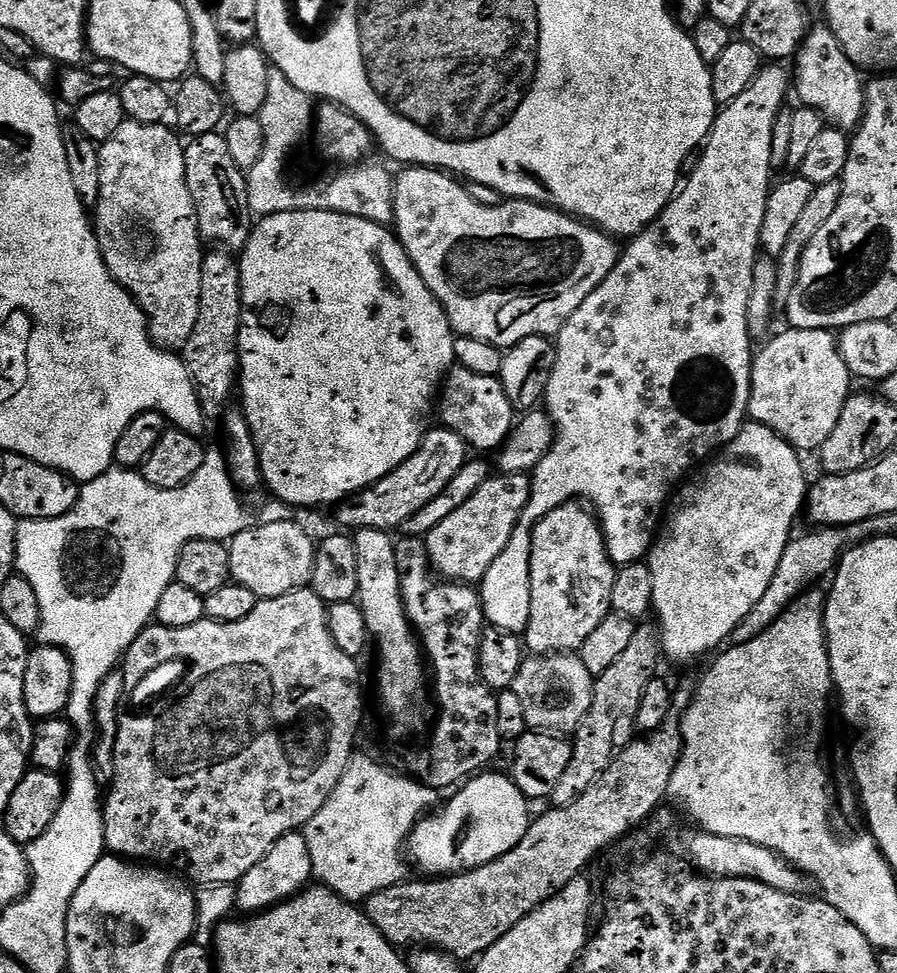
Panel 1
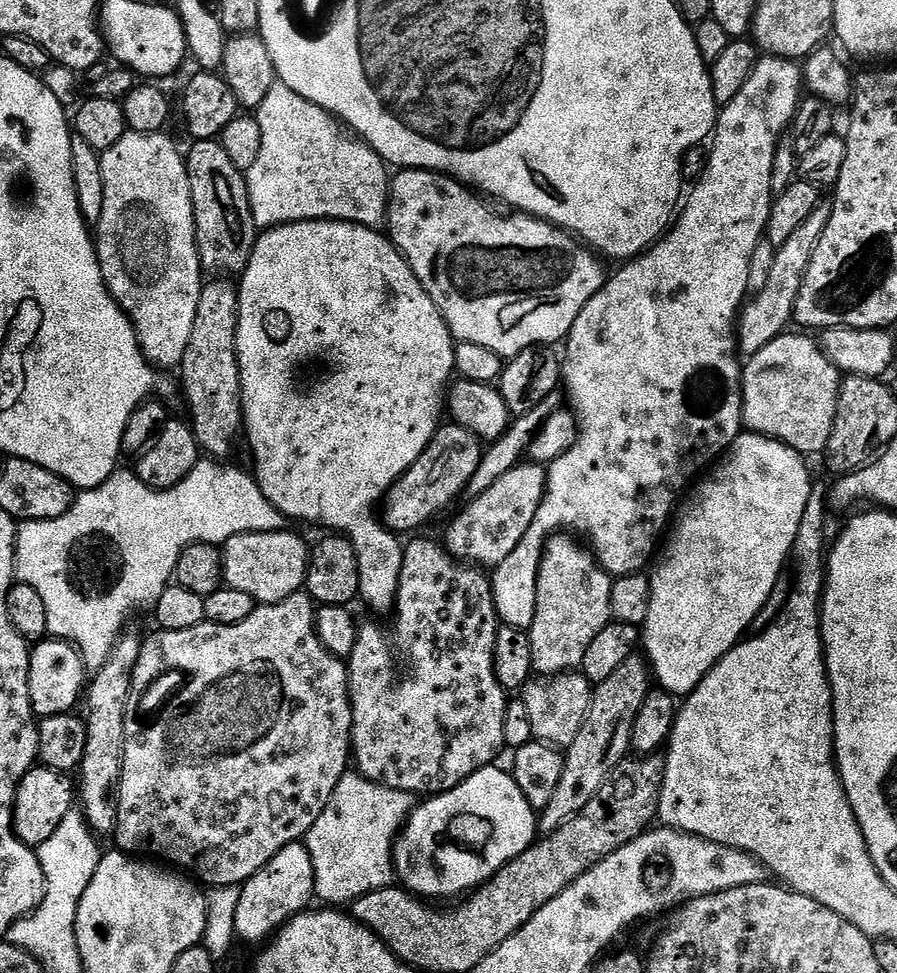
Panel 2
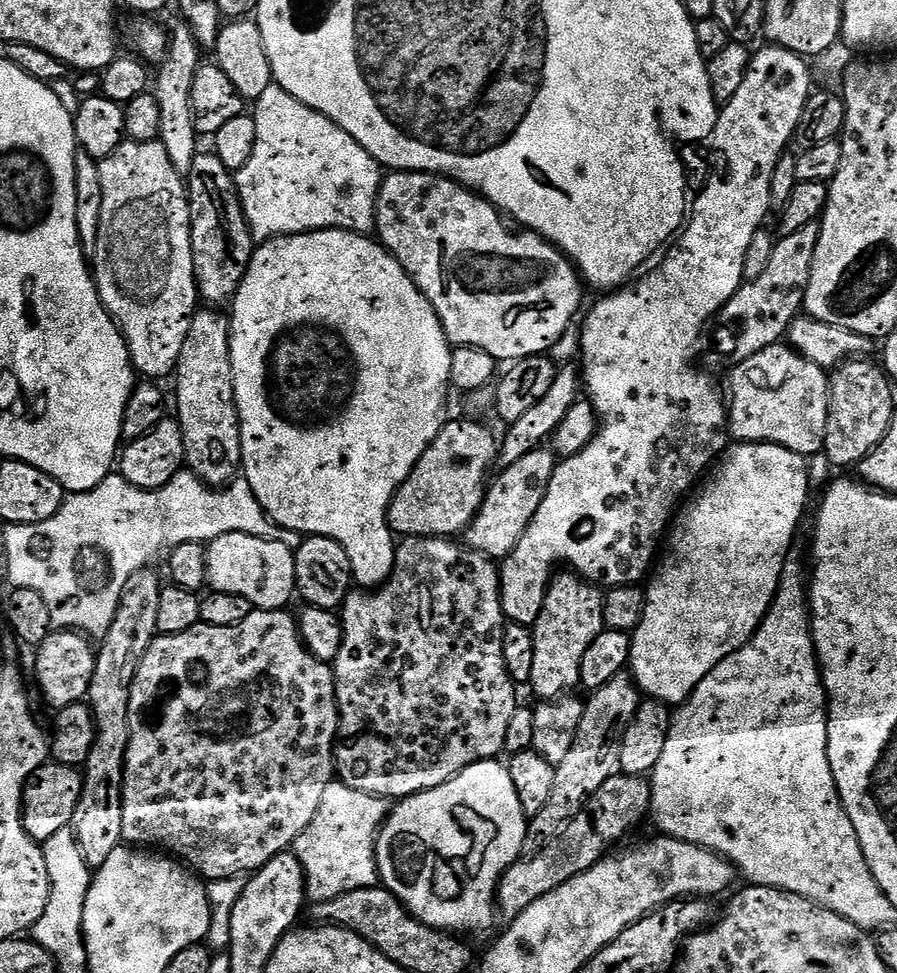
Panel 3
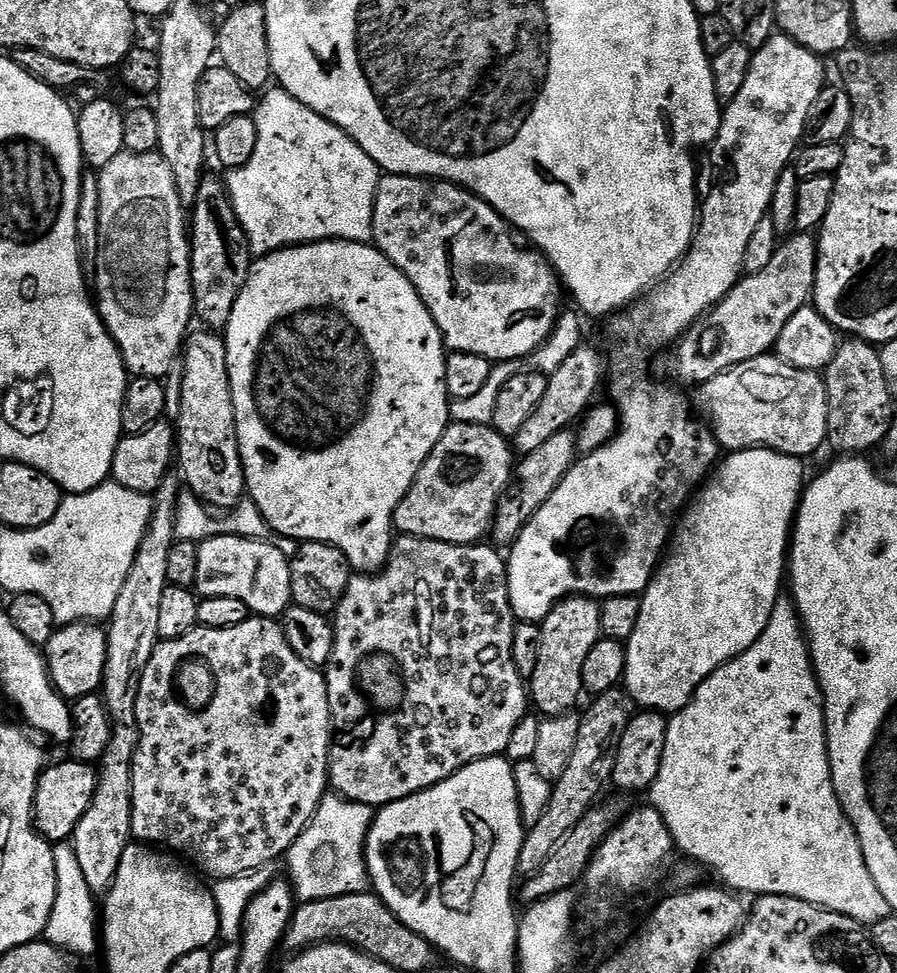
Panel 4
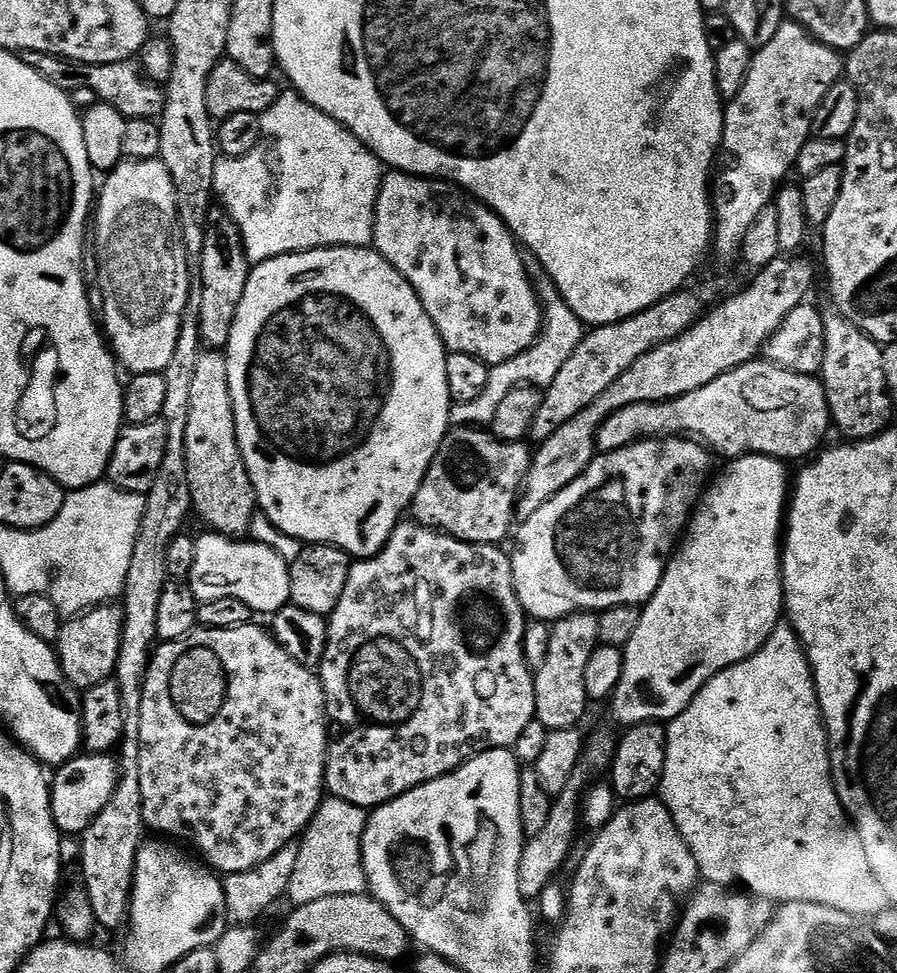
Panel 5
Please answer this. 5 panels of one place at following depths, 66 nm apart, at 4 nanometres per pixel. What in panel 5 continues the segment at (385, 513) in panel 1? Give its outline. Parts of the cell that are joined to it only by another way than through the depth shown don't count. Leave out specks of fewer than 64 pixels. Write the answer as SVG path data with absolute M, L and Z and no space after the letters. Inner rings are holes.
M460 426L449 431L411 502L411 519L419 527L434 528L456 540L503 545L513 531L518 493L532 460L532 452L526 445L500 440L480 426Z

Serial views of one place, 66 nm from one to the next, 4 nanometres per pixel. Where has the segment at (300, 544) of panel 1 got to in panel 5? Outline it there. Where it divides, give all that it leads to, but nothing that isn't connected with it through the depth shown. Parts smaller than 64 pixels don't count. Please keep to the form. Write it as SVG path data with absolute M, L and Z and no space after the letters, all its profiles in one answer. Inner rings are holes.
M205 531L205 536L196 536L192 546L192 565L187 584L195 594L197 601L217 600L218 598L238 598L246 602L253 614L271 614L290 603L290 564L276 551L265 544L258 544L251 538L233 538L222 536L218 532Z

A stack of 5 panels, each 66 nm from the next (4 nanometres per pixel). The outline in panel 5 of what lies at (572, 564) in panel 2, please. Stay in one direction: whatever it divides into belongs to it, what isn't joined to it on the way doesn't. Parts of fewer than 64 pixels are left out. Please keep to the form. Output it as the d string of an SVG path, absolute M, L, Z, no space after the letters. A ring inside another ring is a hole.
M571 612L551 625L550 650L546 653L546 662L535 669L534 694L536 695L536 719L546 726L549 732L575 728L581 722L584 711L590 707L586 694L585 671L590 654L594 654L598 638L598 622L590 612Z

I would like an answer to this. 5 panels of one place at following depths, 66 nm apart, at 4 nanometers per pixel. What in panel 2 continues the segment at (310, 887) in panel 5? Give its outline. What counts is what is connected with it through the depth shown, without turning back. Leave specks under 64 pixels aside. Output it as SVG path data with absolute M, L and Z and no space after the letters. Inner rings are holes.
M355 770L345 772L306 837L316 879L315 899L325 900L328 906L348 906L362 894L389 887L394 880L392 846L413 807L413 793L375 784Z

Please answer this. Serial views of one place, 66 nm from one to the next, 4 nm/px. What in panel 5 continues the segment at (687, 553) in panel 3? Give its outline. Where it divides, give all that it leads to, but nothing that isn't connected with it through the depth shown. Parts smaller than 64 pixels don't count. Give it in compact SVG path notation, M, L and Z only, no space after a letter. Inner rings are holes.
M738 456L727 461L728 464L720 472L720 477L713 479L705 487L697 505L692 509L686 531L679 541L678 547L673 551L669 561L664 566L662 582L658 590L648 599L647 604L640 608L638 626L634 629L634 635L630 642L625 644L622 651L624 653L624 665L622 666L622 678L618 686L612 691L610 705L612 704L612 716L620 723L620 726L631 726L634 724L651 724L653 722L670 722L722 670L750 658L770 638L770 634L778 627L782 620L782 609L784 607L784 587L782 585L782 523L786 518L786 501L790 496L790 476L785 461L776 460L773 456Z

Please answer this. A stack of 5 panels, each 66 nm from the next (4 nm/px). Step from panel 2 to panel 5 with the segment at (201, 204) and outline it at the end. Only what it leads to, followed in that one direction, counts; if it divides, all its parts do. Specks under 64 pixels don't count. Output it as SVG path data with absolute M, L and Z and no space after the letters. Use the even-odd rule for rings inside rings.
M212 206L208 210L208 224L204 228L204 249L198 257L200 280L198 276L198 299L200 301L200 338L209 349L224 350L228 347L230 330L242 294L246 290L250 265L244 253L244 243L236 224L223 207Z

